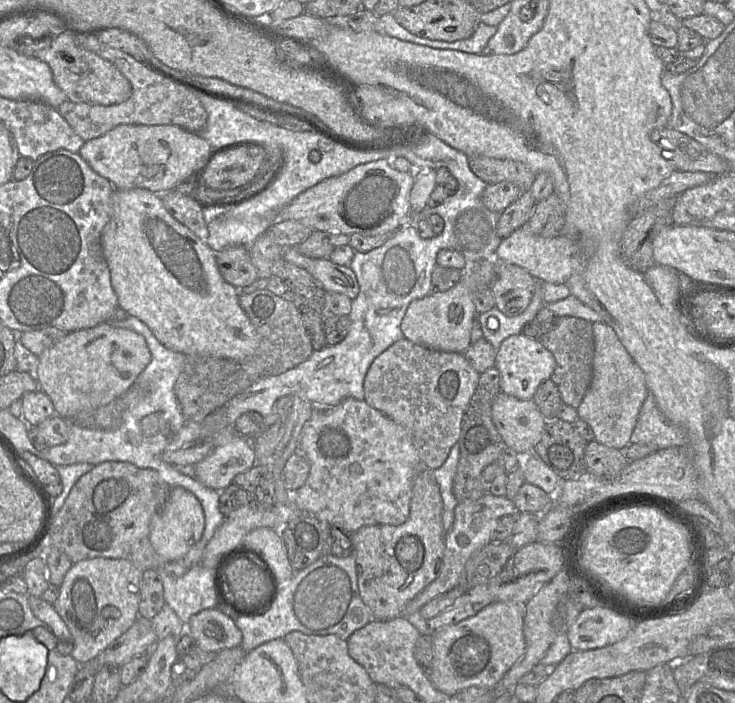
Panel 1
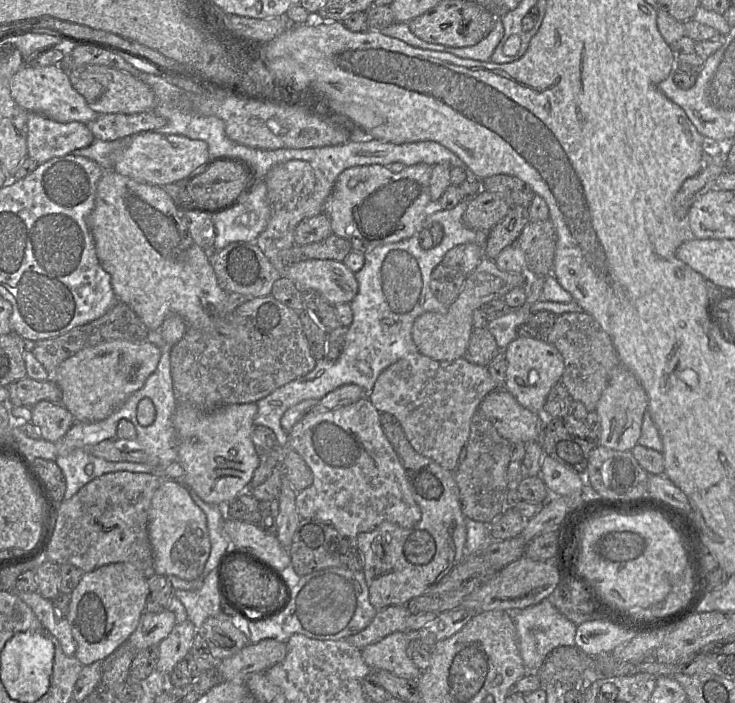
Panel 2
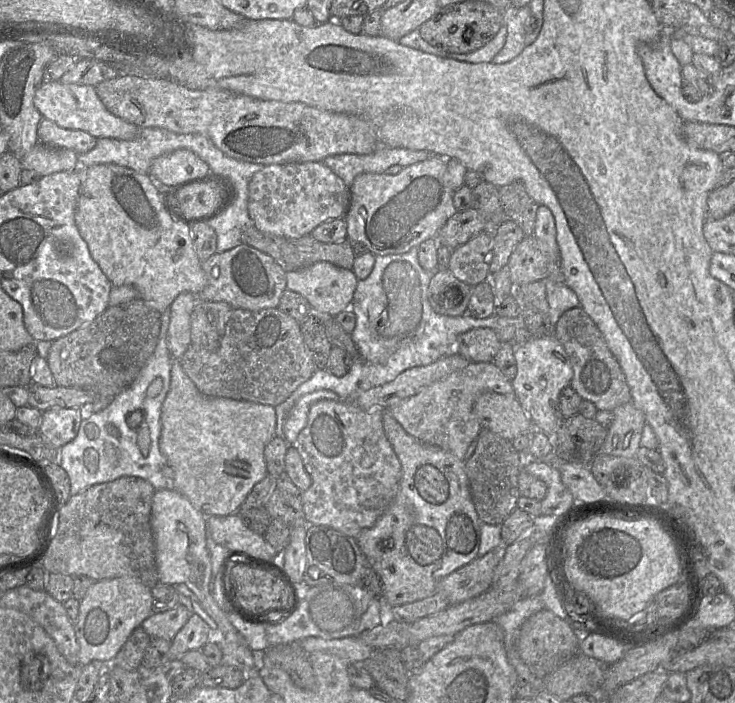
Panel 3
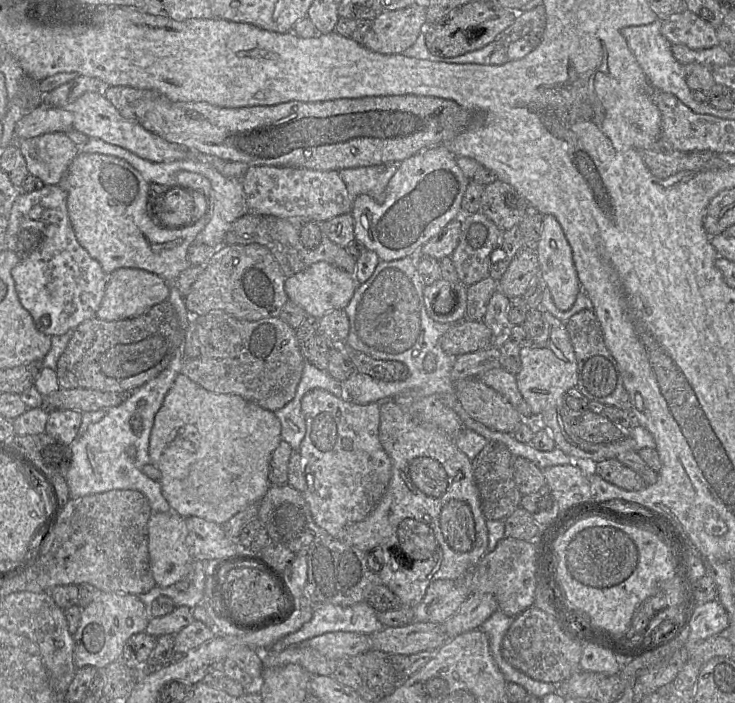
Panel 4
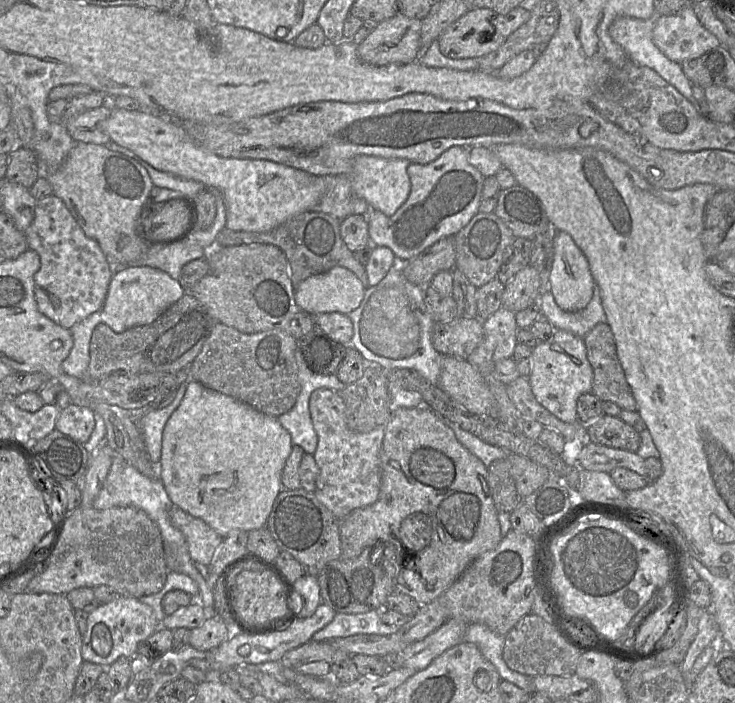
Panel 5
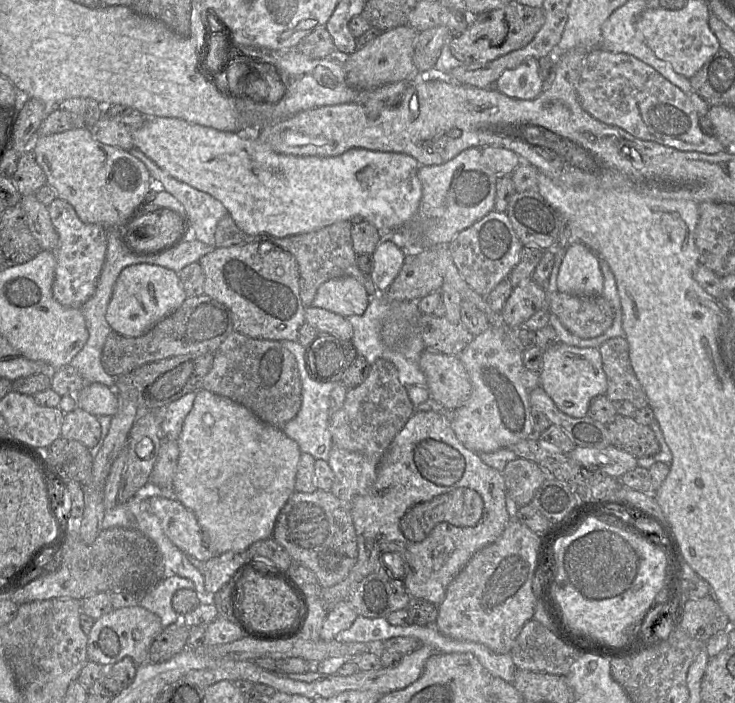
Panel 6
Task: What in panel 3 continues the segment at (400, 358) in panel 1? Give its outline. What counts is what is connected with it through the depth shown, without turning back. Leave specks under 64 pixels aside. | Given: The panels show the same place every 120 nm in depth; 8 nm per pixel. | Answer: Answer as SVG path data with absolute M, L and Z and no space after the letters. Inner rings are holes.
M494 362L470 363L467 367L435 382L416 395L405 398L388 410L403 429L422 443L433 445L450 452L458 459L465 453L472 441L476 441L483 429L476 418L474 404L484 392L495 392L515 396L509 380Z

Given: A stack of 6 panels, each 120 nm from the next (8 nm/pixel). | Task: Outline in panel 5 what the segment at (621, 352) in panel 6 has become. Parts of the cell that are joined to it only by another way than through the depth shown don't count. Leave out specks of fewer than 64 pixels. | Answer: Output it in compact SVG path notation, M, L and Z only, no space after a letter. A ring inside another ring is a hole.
M607 323L597 324L583 337L587 358L593 368L591 393L611 401L622 410L634 412L636 401L617 356L613 332Z

